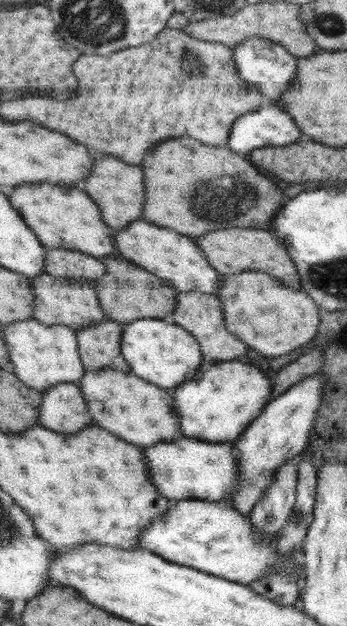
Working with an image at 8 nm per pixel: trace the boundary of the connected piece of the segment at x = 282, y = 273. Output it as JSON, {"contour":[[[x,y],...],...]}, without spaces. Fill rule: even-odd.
{"contour":[[[247,228],[215,230],[197,237],[195,243],[219,275],[235,275],[244,271],[263,271],[279,278],[283,285],[287,285],[295,291],[301,289],[300,275],[295,269],[294,261],[289,257],[283,241],[276,238],[276,235],[270,230]]]}

